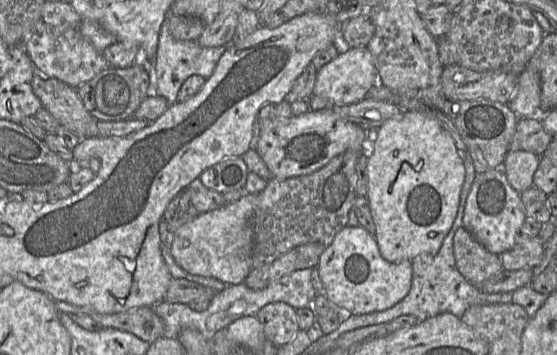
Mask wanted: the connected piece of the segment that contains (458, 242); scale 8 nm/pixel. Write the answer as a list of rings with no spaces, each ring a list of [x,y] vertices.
[[[464,226],[455,232],[453,247],[457,269],[478,289],[484,281],[504,269],[501,254],[488,251]]]

